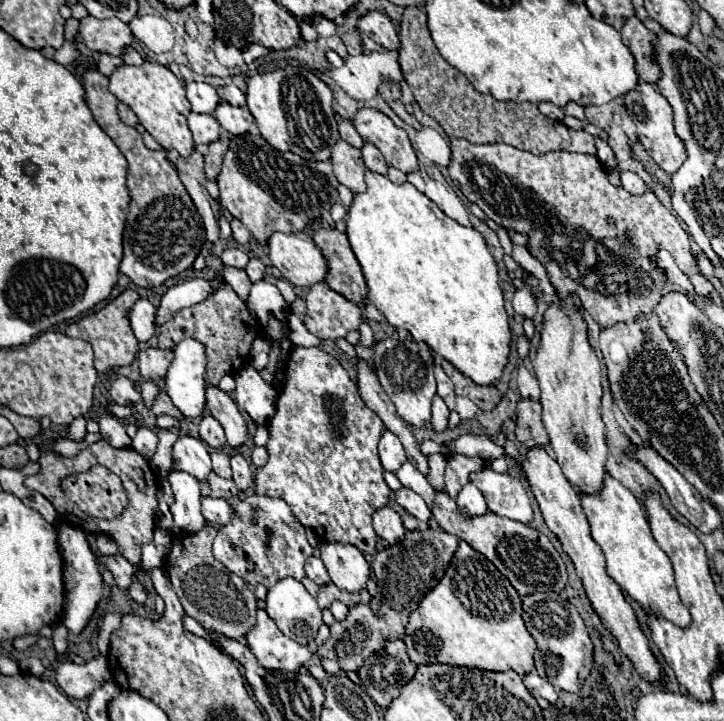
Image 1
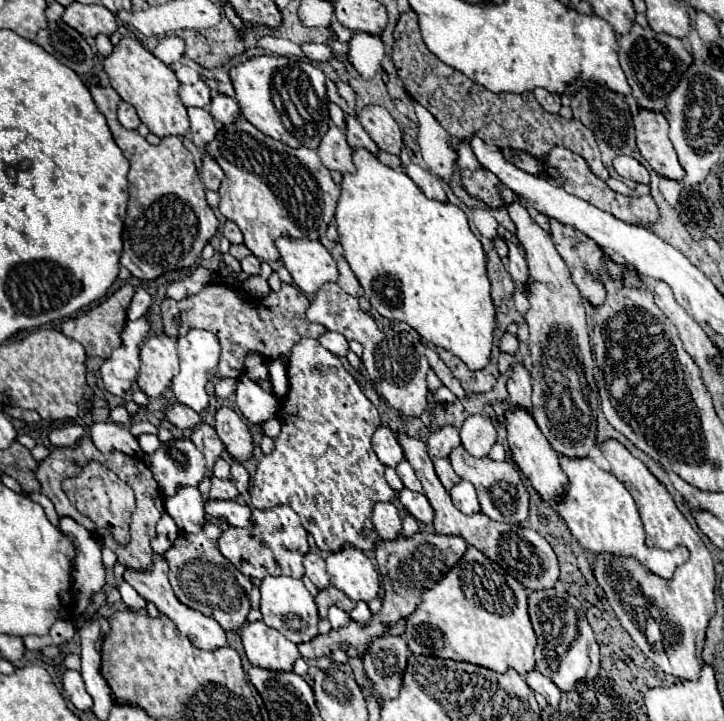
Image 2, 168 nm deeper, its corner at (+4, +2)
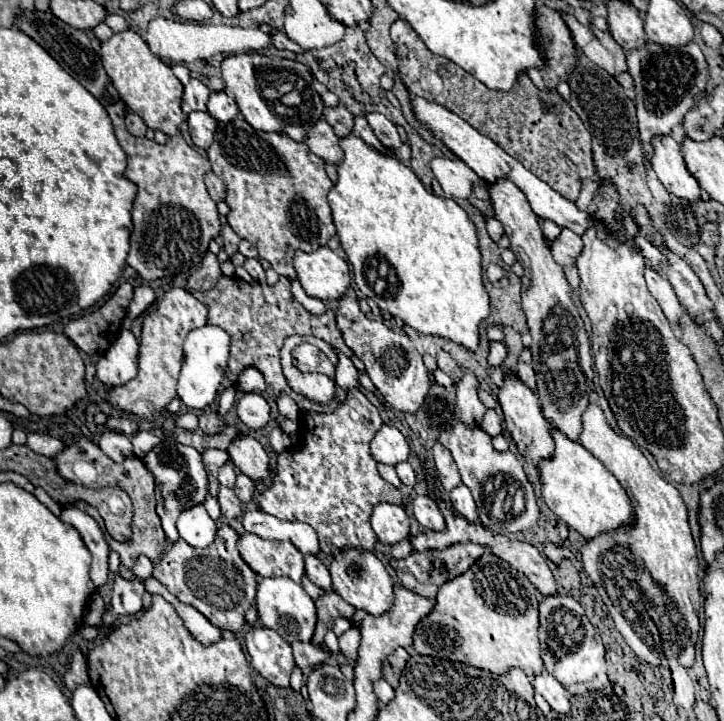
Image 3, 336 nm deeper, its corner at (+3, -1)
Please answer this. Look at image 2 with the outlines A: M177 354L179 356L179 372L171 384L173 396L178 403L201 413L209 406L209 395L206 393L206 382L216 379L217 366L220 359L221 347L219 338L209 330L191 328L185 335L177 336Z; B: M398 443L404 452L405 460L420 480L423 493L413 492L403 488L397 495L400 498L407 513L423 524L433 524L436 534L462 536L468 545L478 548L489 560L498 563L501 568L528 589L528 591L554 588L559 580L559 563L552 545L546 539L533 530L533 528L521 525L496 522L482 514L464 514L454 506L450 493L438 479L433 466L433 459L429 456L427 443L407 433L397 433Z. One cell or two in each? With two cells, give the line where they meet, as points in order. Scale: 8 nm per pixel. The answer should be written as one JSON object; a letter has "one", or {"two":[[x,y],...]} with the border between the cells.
{"A":"one","B":{"two":[[423,492],[434,512],[433,523]]}}

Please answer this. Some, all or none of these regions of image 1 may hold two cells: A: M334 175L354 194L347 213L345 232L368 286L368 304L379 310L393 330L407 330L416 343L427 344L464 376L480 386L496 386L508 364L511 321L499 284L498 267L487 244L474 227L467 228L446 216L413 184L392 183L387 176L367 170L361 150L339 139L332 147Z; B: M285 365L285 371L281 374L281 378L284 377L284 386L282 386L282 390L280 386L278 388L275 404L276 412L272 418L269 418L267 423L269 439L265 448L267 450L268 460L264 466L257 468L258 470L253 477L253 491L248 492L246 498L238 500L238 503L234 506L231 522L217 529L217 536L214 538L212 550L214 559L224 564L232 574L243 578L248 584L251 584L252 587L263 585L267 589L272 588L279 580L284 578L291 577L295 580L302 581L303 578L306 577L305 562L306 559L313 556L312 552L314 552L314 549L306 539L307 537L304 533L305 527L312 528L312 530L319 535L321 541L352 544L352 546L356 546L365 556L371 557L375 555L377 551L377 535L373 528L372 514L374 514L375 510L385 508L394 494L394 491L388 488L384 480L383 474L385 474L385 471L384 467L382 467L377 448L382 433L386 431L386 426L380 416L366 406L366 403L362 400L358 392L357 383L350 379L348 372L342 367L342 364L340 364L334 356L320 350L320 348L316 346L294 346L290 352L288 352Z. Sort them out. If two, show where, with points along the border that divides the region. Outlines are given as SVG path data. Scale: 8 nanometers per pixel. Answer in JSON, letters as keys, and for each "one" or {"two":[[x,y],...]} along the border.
{"A":{"two":[[367,170],[364,173],[365,189],[354,194]]},"B":{"two":[[252,491],[263,495],[279,497],[304,527]]}}

